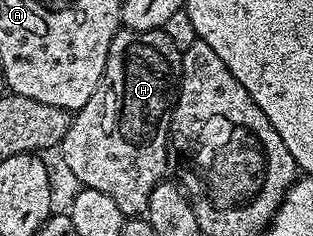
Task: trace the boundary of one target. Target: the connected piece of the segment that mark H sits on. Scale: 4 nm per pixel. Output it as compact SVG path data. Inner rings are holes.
M116 32L109 46L105 70L93 98L74 113L68 133L61 145L66 165L76 174L82 187L101 190L109 194L124 217L139 218L149 206L149 194L169 172L169 129L171 110L179 87L179 76L183 72L183 54L180 48L169 42L167 33Z

